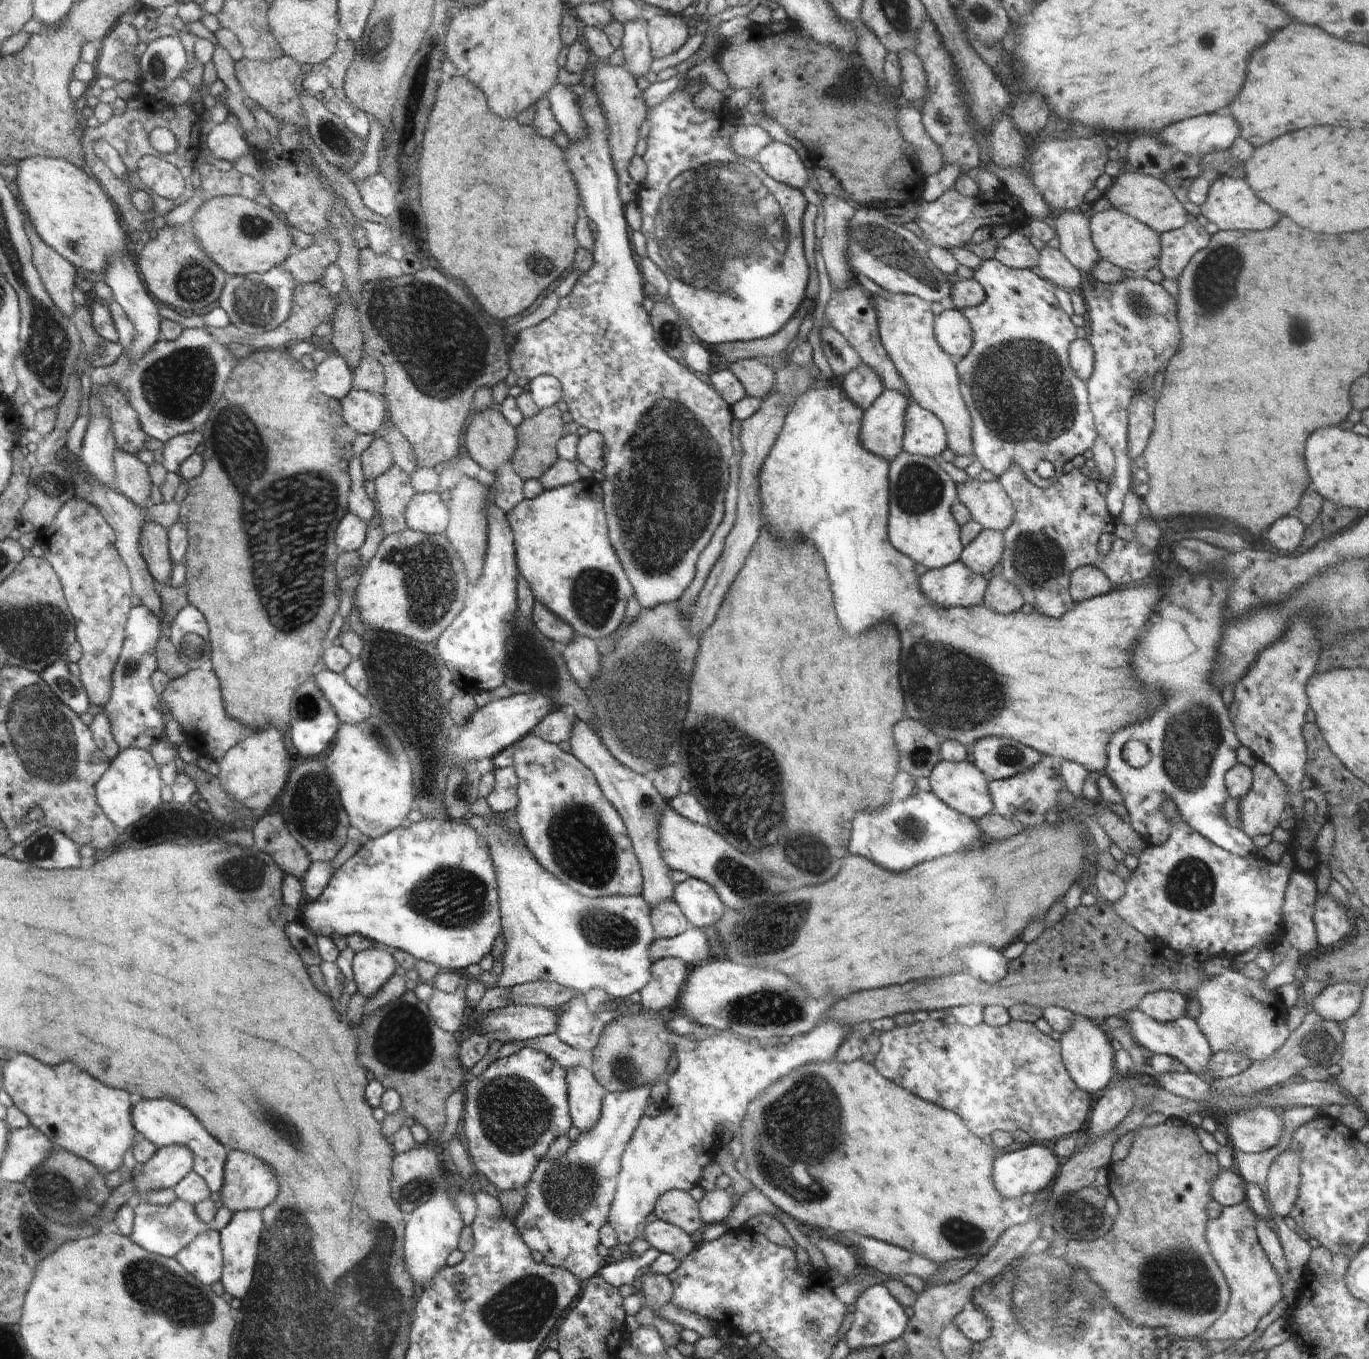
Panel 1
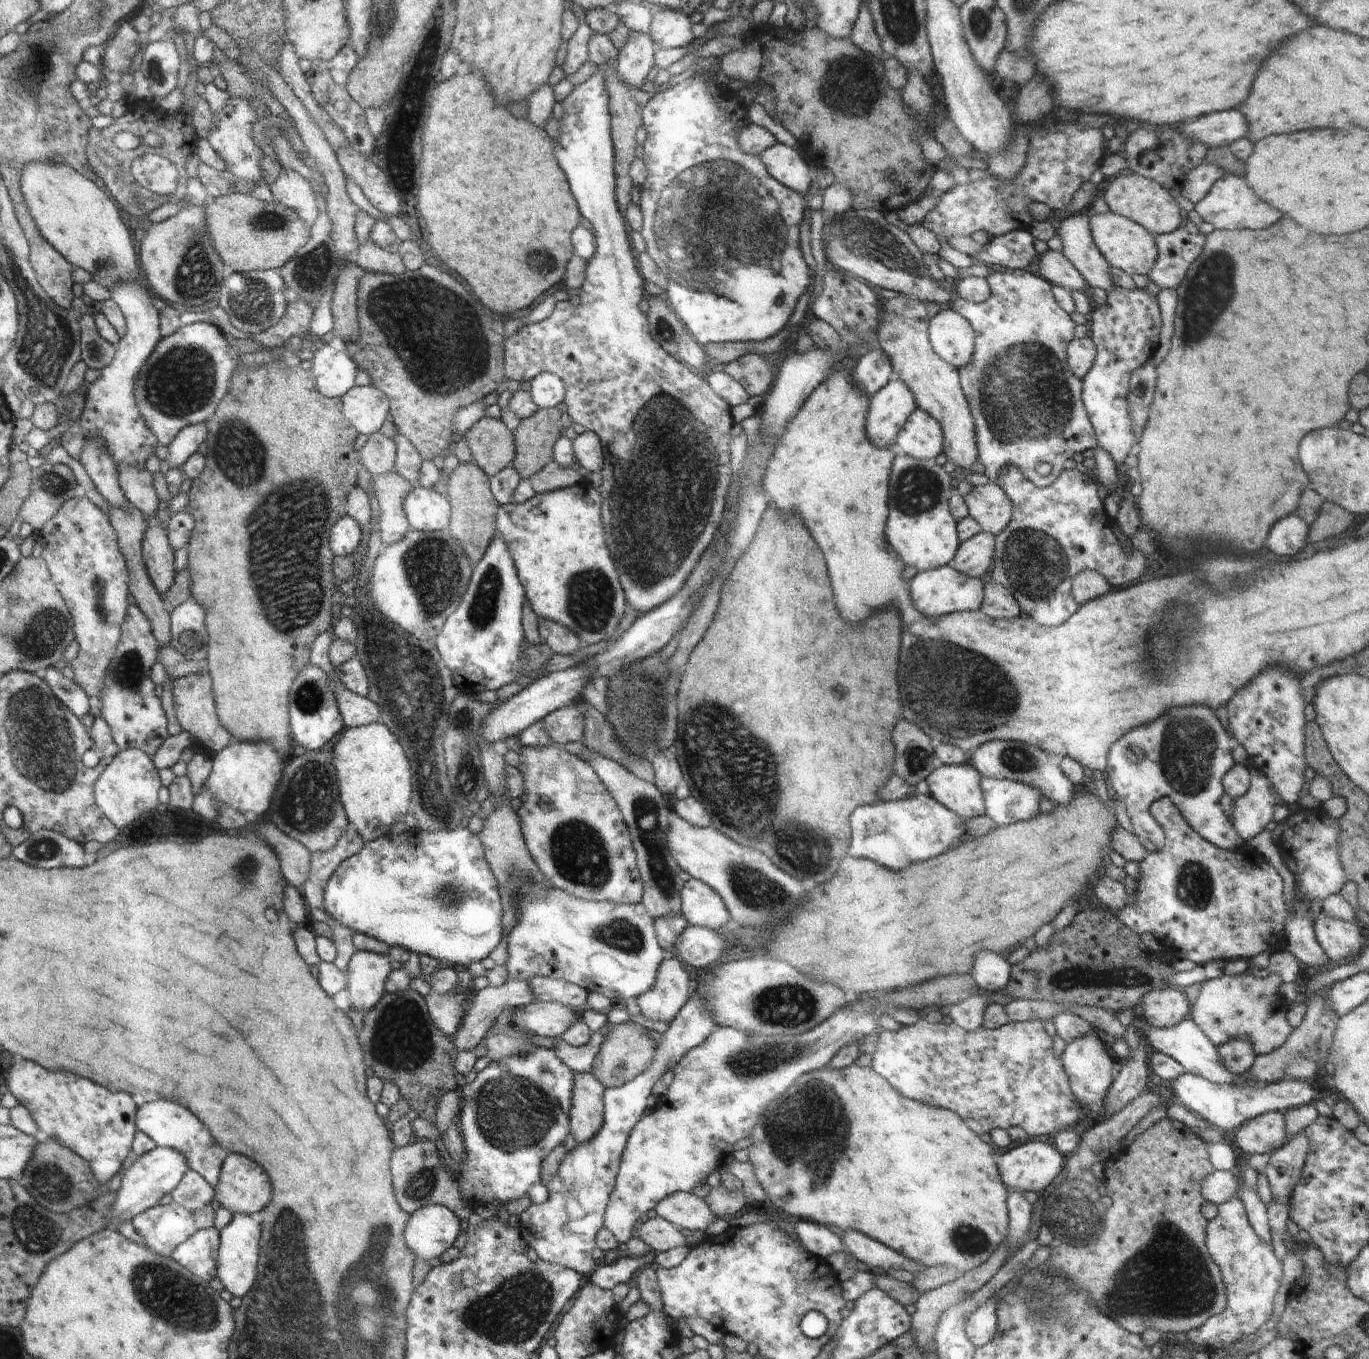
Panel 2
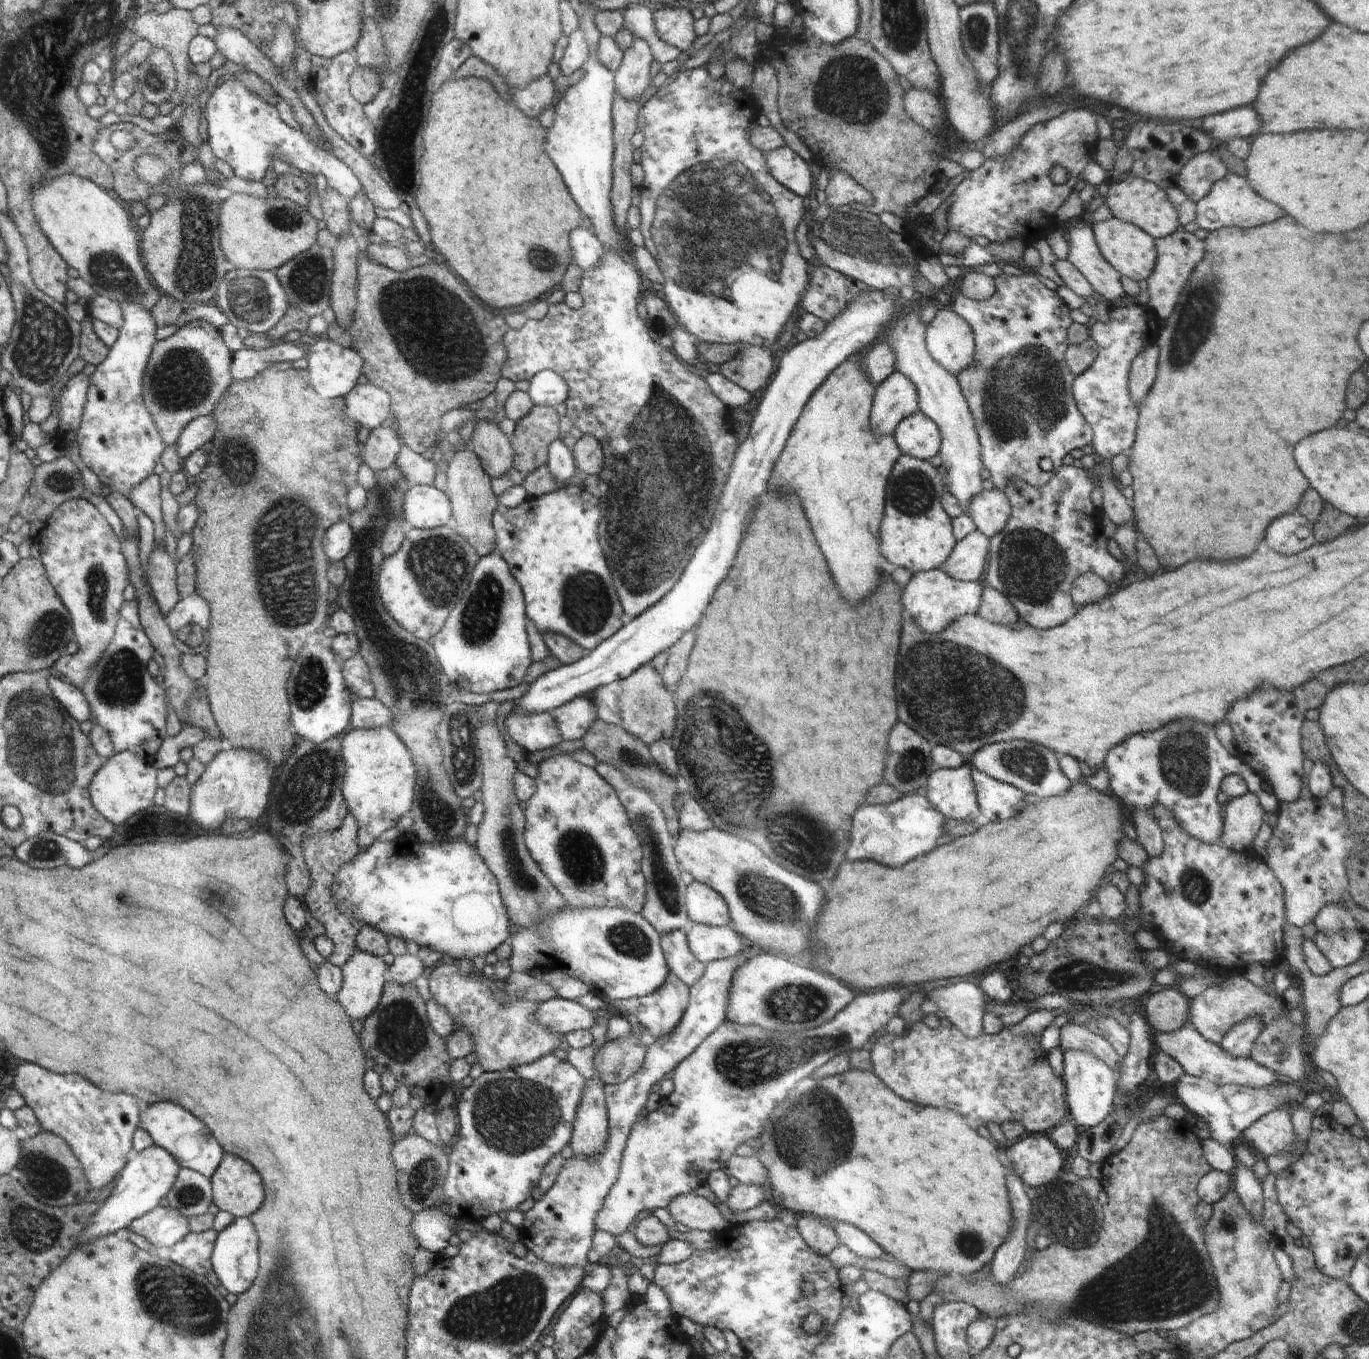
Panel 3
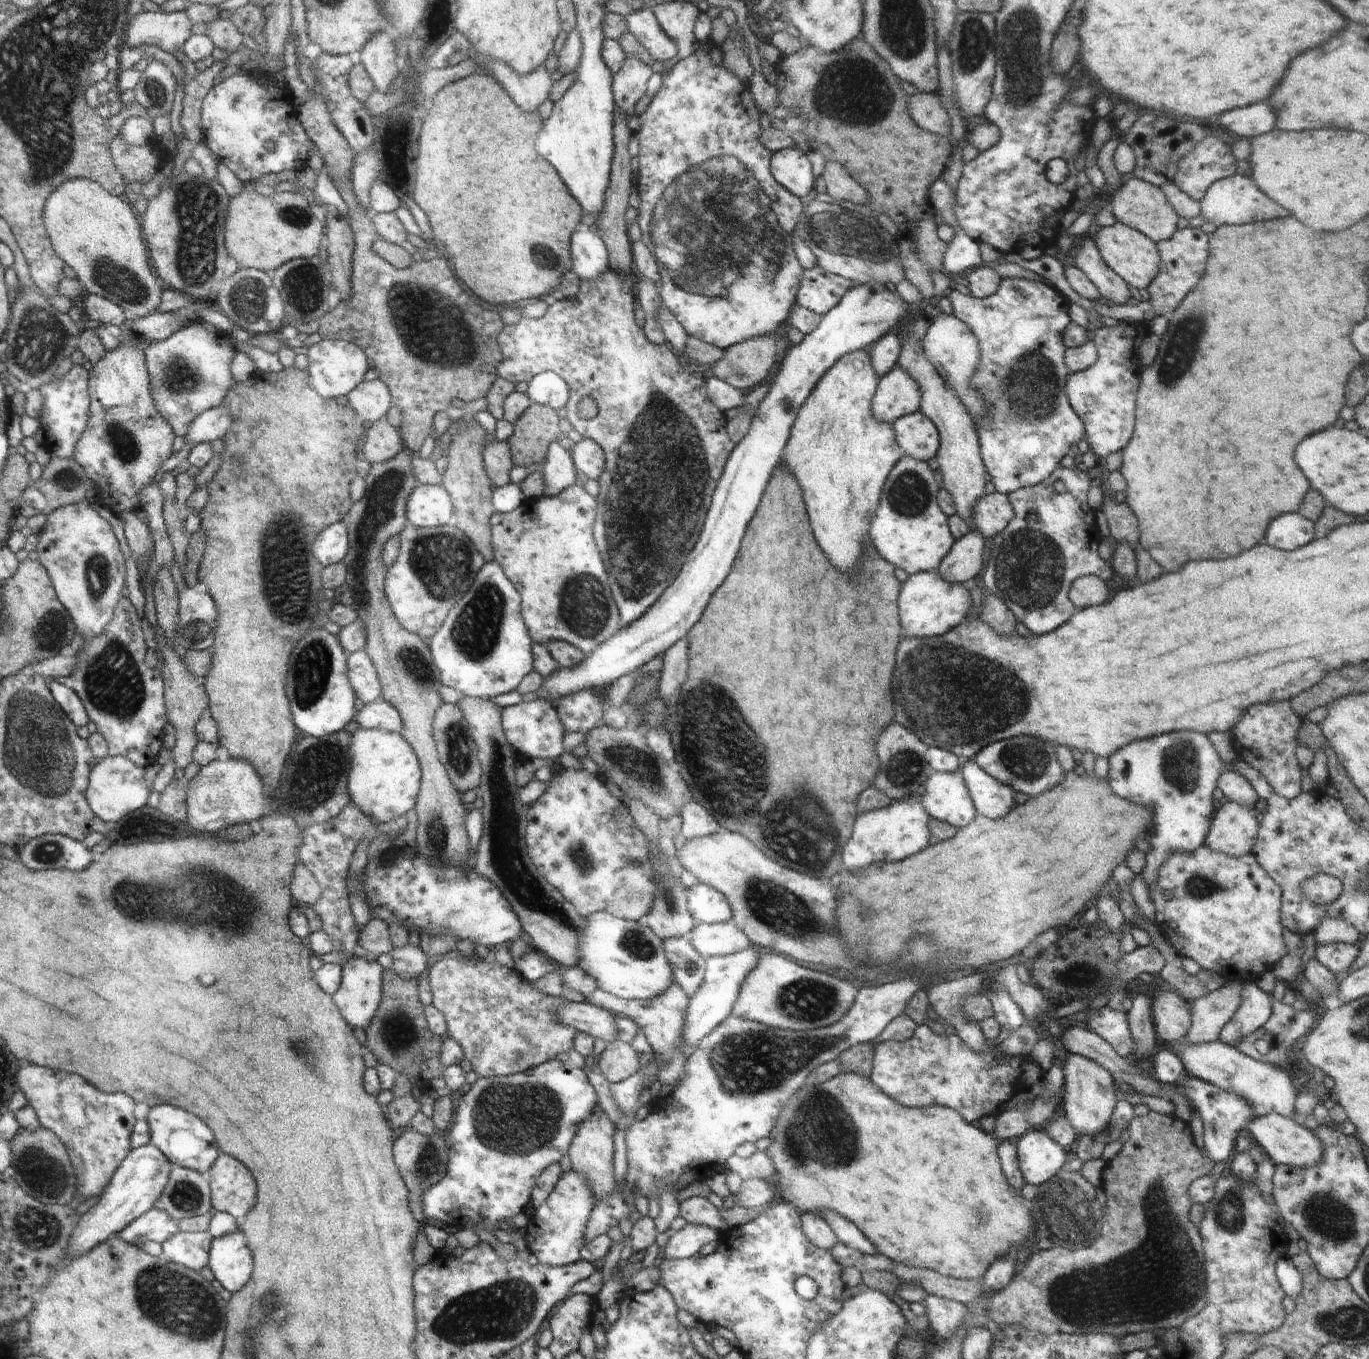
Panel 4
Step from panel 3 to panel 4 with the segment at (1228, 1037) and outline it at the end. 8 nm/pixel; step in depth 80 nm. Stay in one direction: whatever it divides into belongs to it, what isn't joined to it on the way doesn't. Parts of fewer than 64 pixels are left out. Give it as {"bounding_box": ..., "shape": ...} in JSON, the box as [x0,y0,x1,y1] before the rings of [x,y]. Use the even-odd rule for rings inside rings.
{"bounding_box":[1219,982,1271,1048],"shape":[[[1246,982],[1243,999],[1235,1015],[1224,1025],[1219,1040],[1236,1048],[1236,1044],[1258,1030],[1271,1015],[1269,996],[1254,983]]]}

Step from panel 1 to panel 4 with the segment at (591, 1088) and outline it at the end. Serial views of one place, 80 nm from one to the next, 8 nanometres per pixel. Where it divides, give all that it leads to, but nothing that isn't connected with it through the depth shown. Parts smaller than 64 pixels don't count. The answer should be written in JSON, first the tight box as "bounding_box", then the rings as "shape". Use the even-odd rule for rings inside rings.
{"bounding_box":[568,1106,616,1200],"shape":[[[595,1106],[595,1109],[584,1119],[584,1126],[580,1127],[580,1134],[576,1135],[576,1142],[572,1142],[568,1149],[568,1156],[571,1160],[571,1169],[580,1173],[589,1184],[591,1191],[595,1194],[597,1200],[606,1198],[613,1189],[614,1177],[612,1156],[614,1156],[614,1136],[616,1126],[606,1114],[601,1106]]]}

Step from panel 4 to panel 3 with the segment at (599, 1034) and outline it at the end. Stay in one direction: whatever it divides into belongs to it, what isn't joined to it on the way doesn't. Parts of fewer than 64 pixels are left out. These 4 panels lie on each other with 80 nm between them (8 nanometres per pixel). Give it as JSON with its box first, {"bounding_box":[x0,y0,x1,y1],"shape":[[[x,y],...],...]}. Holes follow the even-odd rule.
{"bounding_box":[539,997,598,1035],"shape":[[[560,997],[543,1000],[539,1006],[539,1025],[554,1031],[557,1035],[565,1035],[580,1029],[589,1030],[598,1016],[596,1012],[594,1014],[580,1003]]]}

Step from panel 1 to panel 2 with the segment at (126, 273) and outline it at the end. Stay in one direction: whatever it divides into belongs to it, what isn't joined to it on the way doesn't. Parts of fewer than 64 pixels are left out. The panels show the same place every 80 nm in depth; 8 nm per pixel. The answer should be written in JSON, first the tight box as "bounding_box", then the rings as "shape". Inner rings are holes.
{"bounding_box":[81,279,162,469],"shape":[[[124,279],[116,284],[111,298],[119,303],[127,321],[127,332],[116,345],[112,362],[104,367],[100,378],[92,385],[92,394],[87,394],[88,410],[84,410],[81,423],[85,435],[100,435],[106,442],[116,466],[128,463],[144,469],[148,458],[154,456],[159,439],[147,426],[135,397],[135,382],[144,361],[151,356],[155,346],[162,340],[160,310],[152,302],[150,291],[136,279]]]}

